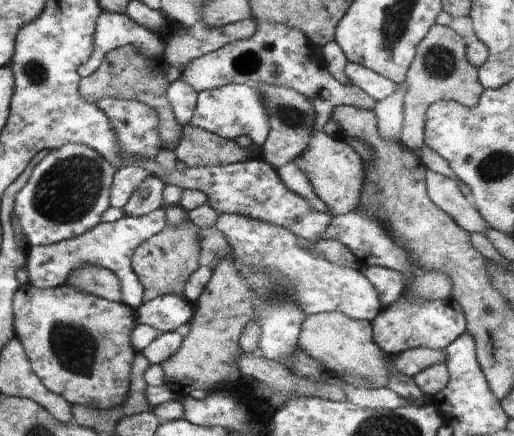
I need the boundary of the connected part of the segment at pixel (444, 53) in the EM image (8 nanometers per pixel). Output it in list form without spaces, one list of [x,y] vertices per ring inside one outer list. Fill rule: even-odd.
[[[434,24],[427,36],[417,46],[415,57],[409,66],[405,79],[403,99],[402,142],[419,158],[424,143],[424,125],[429,107],[437,101],[455,101],[460,105],[477,105],[484,88],[479,83],[478,69],[472,67],[466,59],[466,43],[448,26]]]

